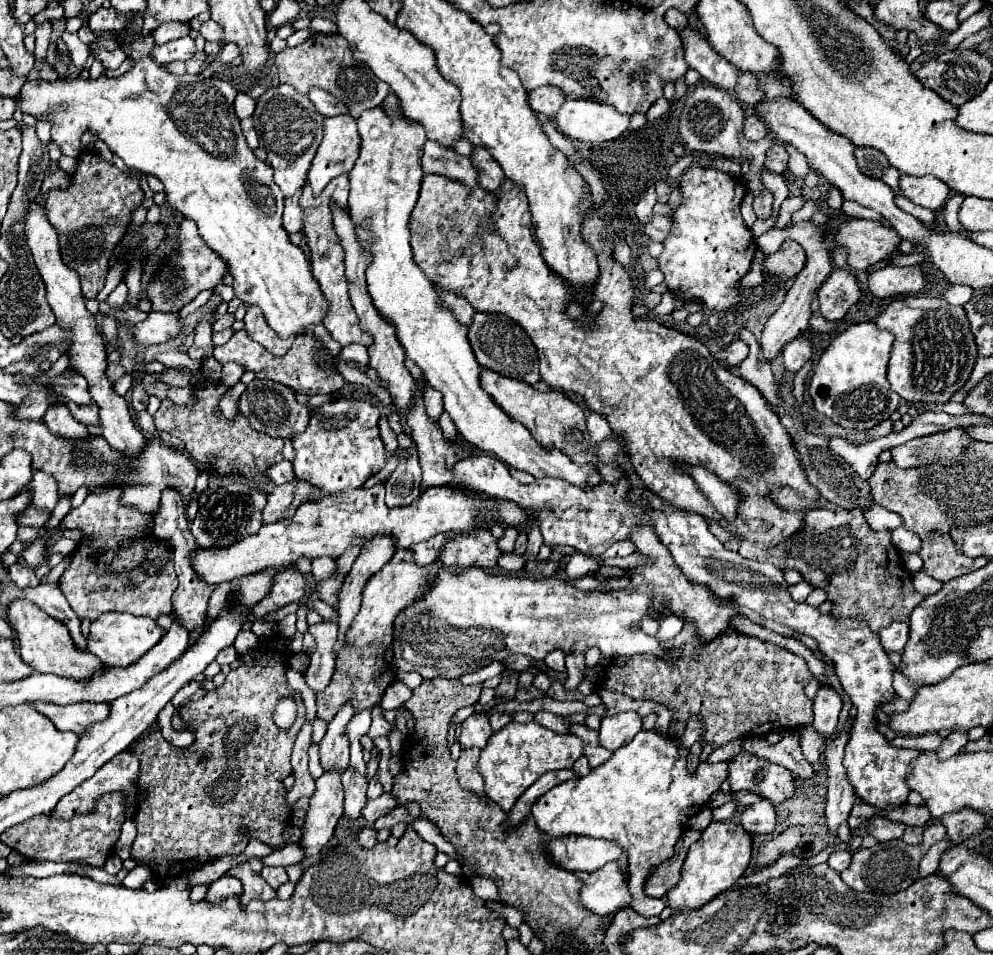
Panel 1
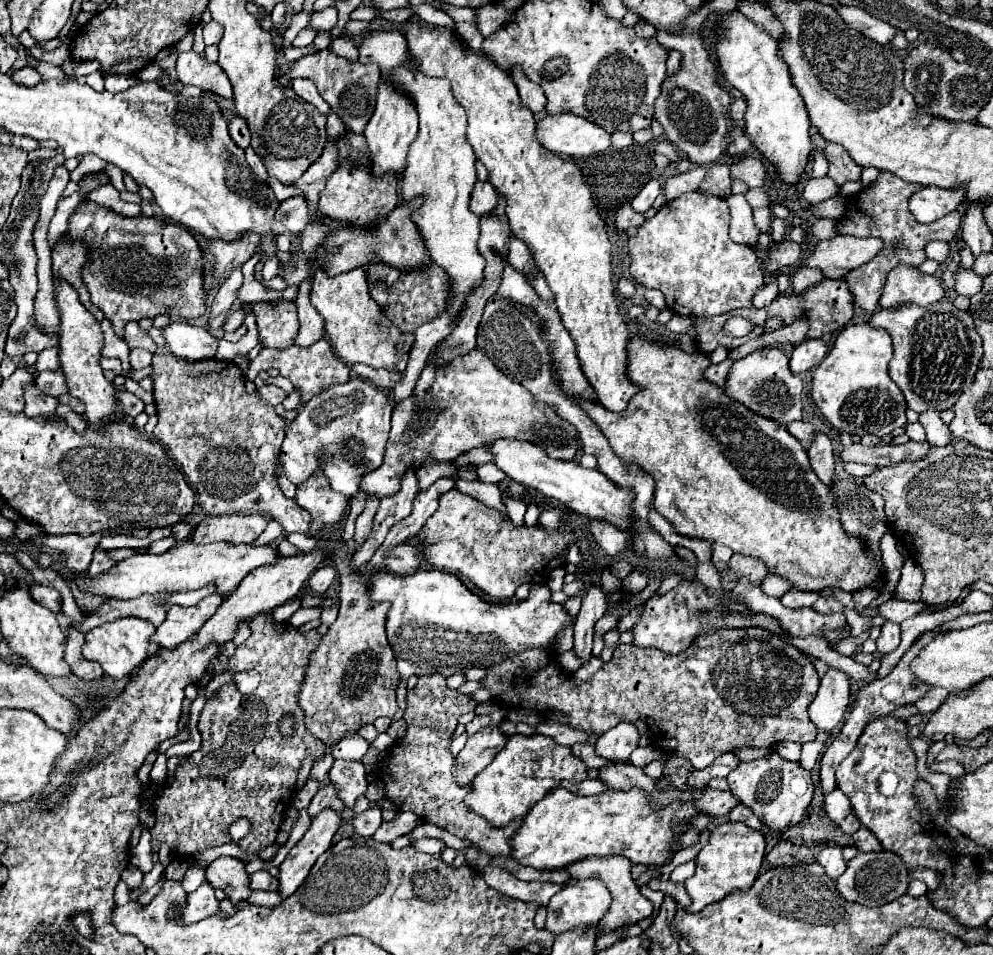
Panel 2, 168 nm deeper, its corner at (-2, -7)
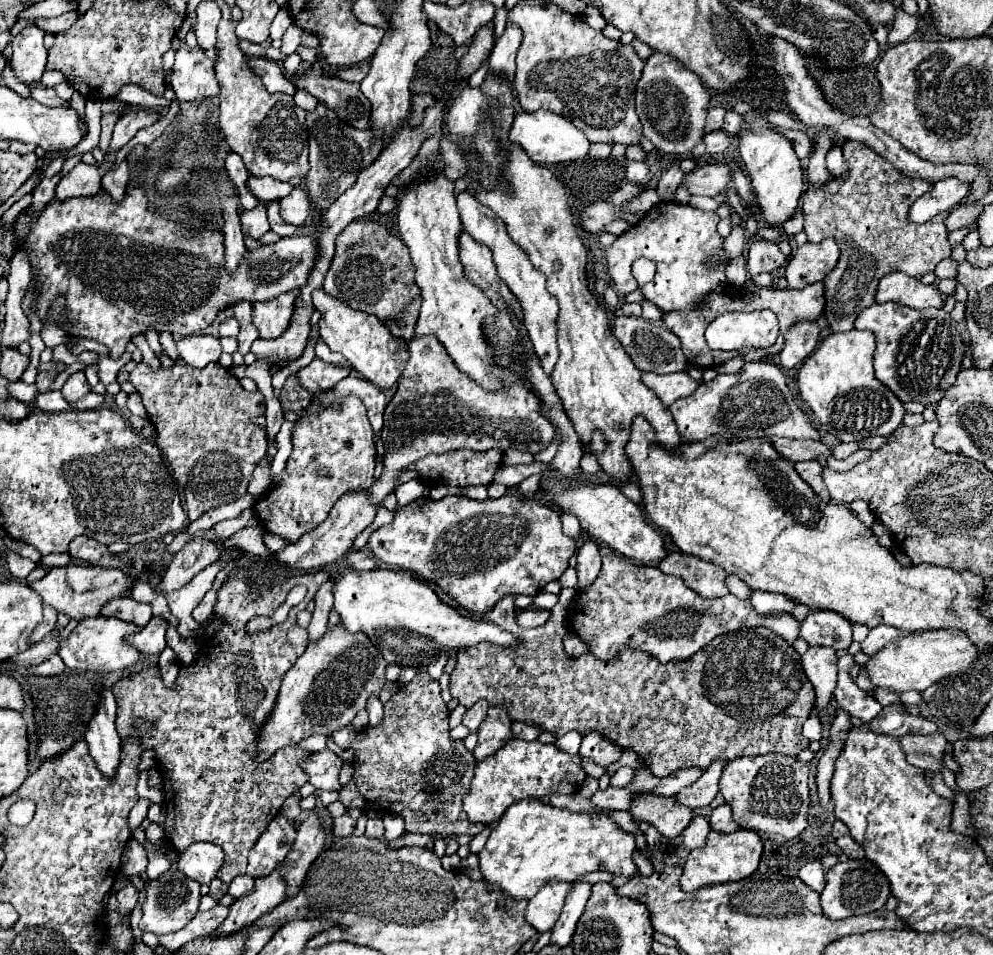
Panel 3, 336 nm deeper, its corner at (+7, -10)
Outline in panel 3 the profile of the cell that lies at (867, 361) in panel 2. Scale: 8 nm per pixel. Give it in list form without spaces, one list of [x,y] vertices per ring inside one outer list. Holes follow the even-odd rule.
[[[851,329],[847,333],[831,333],[823,339],[815,353],[803,363],[799,371],[799,393],[801,399],[811,407],[815,417],[821,421],[823,429],[831,435],[841,437],[845,443],[861,441],[875,435],[891,435],[903,423],[903,403],[887,389],[873,373],[873,353],[875,353],[875,335],[871,331]]]

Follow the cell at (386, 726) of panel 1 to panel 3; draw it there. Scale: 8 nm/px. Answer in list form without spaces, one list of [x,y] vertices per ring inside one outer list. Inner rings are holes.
[[[371,697],[371,701],[367,701],[367,713],[369,713],[369,727],[377,727],[383,721],[383,705],[379,697]]]

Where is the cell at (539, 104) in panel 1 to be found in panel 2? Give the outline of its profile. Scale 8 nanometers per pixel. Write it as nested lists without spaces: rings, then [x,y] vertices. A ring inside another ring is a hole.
[[[512,66],[508,72],[510,72],[510,76],[512,76],[512,80],[514,80],[516,88],[518,88],[518,94],[520,94],[520,98],[522,98],[522,104],[528,106],[534,114],[544,112],[544,108],[546,108],[546,96],[544,96],[544,92],[540,90],[540,86],[536,86],[534,82],[530,82],[530,80],[524,76],[524,72],[520,72],[520,70],[514,68],[514,66]]]

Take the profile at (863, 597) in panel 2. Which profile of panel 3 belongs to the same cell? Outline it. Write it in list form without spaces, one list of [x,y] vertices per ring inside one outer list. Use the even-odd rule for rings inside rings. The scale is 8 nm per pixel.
[[[861,666],[861,670],[856,679],[856,683],[858,687],[862,691],[865,691],[865,693],[867,693],[868,695],[870,696],[875,695],[874,685],[871,683],[870,678],[868,674],[866,673],[866,669],[863,666]]]

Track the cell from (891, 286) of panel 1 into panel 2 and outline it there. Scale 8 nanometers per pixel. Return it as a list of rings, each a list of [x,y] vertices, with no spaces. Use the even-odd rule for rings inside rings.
[[[896,266],[888,272],[880,306],[892,308],[902,302],[928,306],[928,304],[938,302],[940,298],[944,298],[944,288],[942,288],[940,278],[926,276],[918,268]]]

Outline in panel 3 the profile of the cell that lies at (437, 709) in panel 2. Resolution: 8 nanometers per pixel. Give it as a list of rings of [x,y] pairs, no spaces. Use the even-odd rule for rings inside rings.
[[[417,671],[413,681],[401,687],[387,703],[385,703],[385,717],[377,727],[367,727],[357,733],[351,725],[347,729],[335,731],[331,737],[333,741],[344,749],[350,747],[355,750],[355,779],[359,785],[361,795],[369,803],[389,805],[389,811],[401,815],[405,819],[405,831],[411,833],[441,833],[441,835],[455,835],[465,833],[471,835],[471,825],[475,825],[477,833],[481,833],[487,826],[482,823],[467,821],[463,813],[463,797],[469,791],[475,759],[471,751],[449,737],[449,709],[441,699],[441,687],[435,679],[429,677],[427,671]]]

